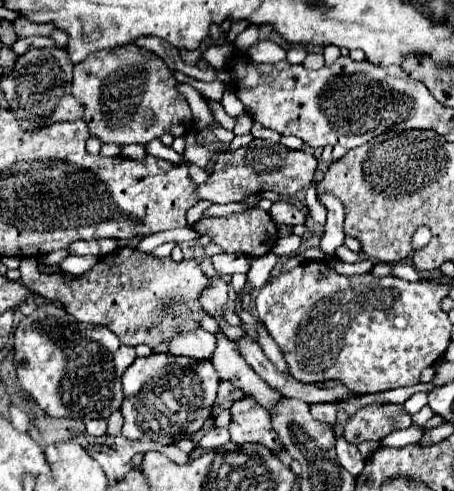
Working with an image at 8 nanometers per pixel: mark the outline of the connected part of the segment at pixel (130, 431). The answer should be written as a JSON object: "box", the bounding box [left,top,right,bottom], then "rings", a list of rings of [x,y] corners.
{"box":[123,353,217,445],"rings":[[[151,353],[149,357],[137,357],[123,375],[123,435],[127,439],[151,439],[171,445],[199,431],[211,417],[217,387],[217,371],[207,359],[199,361],[175,357],[171,353]]]}

